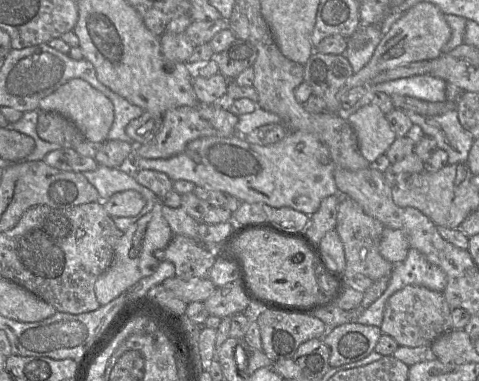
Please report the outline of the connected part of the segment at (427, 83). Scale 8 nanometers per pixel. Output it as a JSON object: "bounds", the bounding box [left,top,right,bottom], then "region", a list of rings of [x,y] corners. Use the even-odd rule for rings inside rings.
{"bounds":[343,74,446,121],"region":[[[429,74],[400,78],[377,85],[365,84],[364,86],[365,94],[345,112],[343,118],[346,121],[350,114],[363,106],[370,105],[377,92],[389,96],[409,96],[428,102],[446,101],[446,81]]]}

